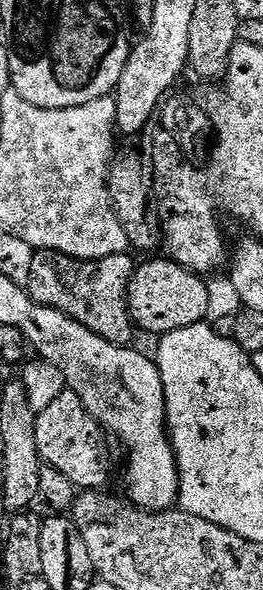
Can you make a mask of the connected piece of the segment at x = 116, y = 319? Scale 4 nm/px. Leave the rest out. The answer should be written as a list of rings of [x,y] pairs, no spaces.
[[[40,251],[37,252],[35,256],[36,258],[34,258],[33,261],[30,263],[30,281],[32,282],[32,286],[30,286],[30,292],[32,295],[32,300],[35,301],[36,304],[48,305],[52,309],[60,309],[63,313],[66,314],[66,316],[74,318],[74,320],[78,323],[82,323],[88,329],[92,329],[93,331],[95,331],[95,333],[97,333],[99,337],[104,337],[108,341],[114,341],[117,345],[127,346],[129,342],[131,342],[128,340],[130,340],[132,337],[134,322],[132,319],[132,312],[130,312],[128,309],[128,291],[132,284],[132,274],[135,272],[138,265],[136,261],[131,261],[131,256],[129,256],[128,253],[115,253],[114,255],[110,255],[109,257],[102,257],[98,261],[82,261],[82,273],[84,273],[84,277],[82,277],[82,279],[84,279],[84,281],[72,281],[72,285],[78,285],[78,287],[74,287],[74,289],[62,289],[62,281],[56,281],[56,279],[54,279],[54,275],[40,275],[40,269],[42,269],[42,267],[48,267],[48,269],[50,269],[50,265],[54,265],[54,263],[56,263],[58,259],[66,259],[66,263],[68,263],[67,254],[57,251]]]

